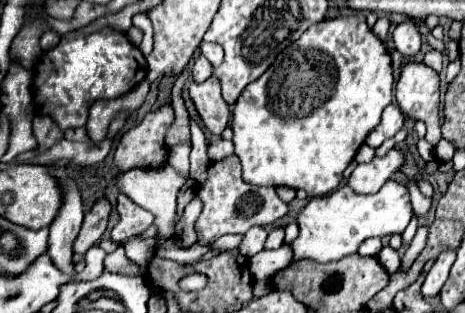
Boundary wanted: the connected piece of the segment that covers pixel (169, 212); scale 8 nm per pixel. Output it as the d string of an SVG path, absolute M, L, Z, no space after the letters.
M164 164L162 168L156 170L142 170L142 168L132 168L120 176L114 178L116 188L120 192L124 192L128 198L132 198L136 204L140 204L142 208L150 210L156 216L156 226L158 226L158 238L162 236L170 236L174 234L174 216L176 216L176 194L180 192L180 188L186 184L188 178L184 178L182 174L178 174L170 164Z

